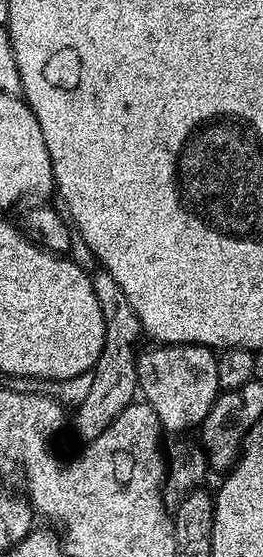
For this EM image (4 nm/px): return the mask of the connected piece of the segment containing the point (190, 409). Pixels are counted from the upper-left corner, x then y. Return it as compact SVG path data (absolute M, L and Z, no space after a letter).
M168 346L143 349L138 356L138 388L141 397L156 412L163 431L190 430L201 427L220 387L216 376L218 354L209 346Z

